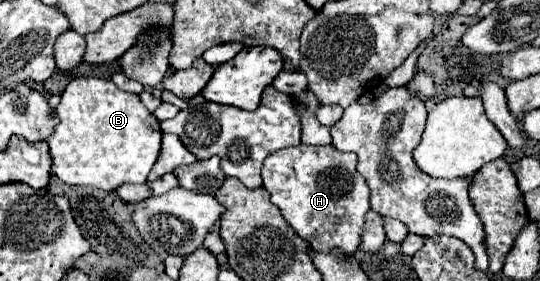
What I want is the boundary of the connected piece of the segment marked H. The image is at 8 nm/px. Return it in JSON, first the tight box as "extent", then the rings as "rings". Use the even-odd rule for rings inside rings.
{"extent":[263,146,369,258],"rings":[[[291,146],[273,152],[263,162],[263,186],[271,194],[271,202],[281,210],[293,230],[309,242],[315,252],[339,250],[351,258],[363,234],[365,214],[369,212],[369,188],[357,172],[357,156],[335,150],[333,146]]]}

